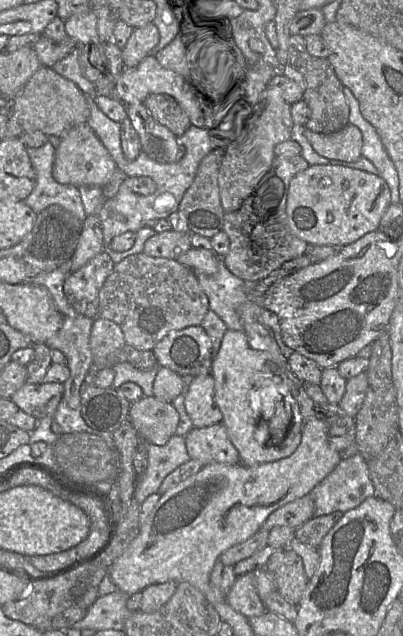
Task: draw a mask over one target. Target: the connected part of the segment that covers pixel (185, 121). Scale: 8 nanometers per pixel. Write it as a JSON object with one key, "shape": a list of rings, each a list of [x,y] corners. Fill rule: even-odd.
{"shape":[[[152,93],[146,97],[144,104],[154,119],[171,129],[176,136],[181,136],[184,134],[192,124],[189,115],[184,111],[172,95]]]}

